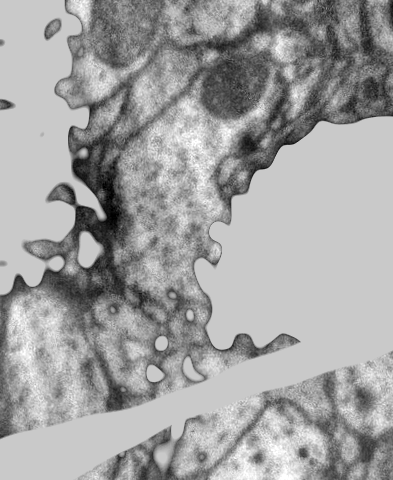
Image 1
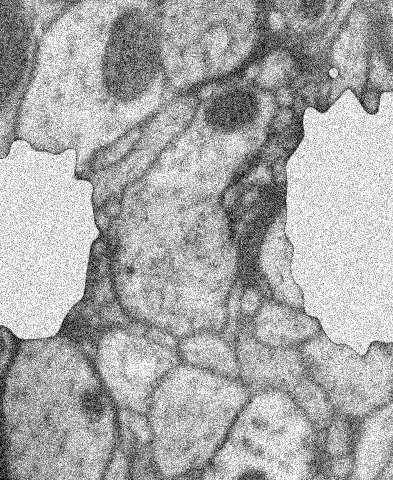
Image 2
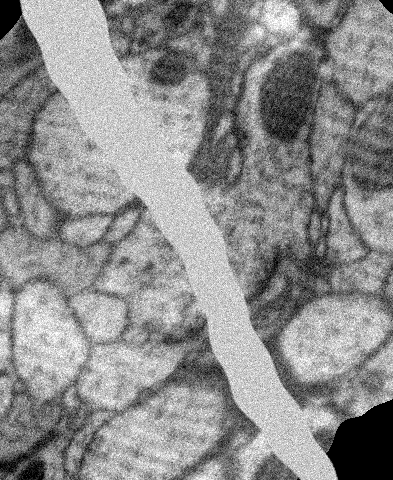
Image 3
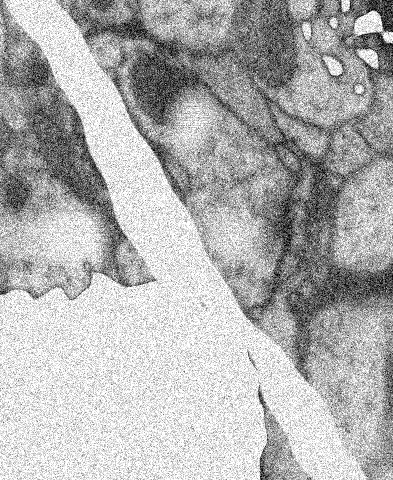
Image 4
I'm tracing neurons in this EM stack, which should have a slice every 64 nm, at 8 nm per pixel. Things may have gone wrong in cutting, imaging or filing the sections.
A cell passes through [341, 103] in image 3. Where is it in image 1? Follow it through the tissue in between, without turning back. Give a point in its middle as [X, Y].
[174, 69]

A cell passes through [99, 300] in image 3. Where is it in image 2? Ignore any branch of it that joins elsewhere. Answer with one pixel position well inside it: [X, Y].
[207, 350]

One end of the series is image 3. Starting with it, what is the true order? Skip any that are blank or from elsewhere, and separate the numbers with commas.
3, 4, 1, 2

